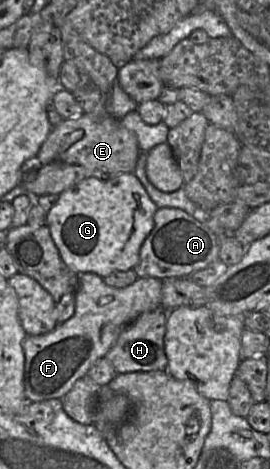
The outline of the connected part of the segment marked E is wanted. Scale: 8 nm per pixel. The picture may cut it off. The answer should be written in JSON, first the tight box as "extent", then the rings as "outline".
{"extent":[21,114,140,196],"outline":[[[86,114],[64,119],[53,127],[42,144],[39,152],[26,160],[21,167],[21,184],[25,189],[38,196],[46,194],[61,194],[71,186],[89,177],[109,178],[121,173],[133,173],[140,155],[136,135],[125,128],[121,121],[107,117],[101,122],[94,121]]]}

